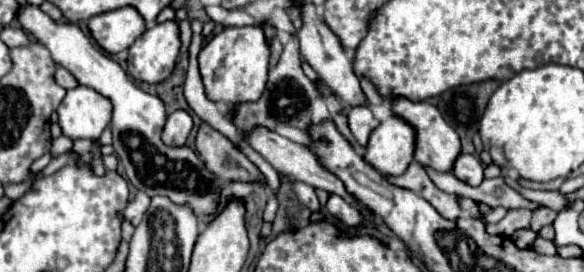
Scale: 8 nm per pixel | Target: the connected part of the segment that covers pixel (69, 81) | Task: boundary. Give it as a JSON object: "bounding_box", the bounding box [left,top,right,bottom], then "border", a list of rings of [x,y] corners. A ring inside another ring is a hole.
{"bounding_box":[55,67,77,89],"border":[[[57,67],[55,81],[57,81],[61,87],[65,87],[65,89],[73,89],[73,87],[77,87],[75,77],[73,77],[73,75],[71,75],[67,69],[63,69],[63,67]]]}

